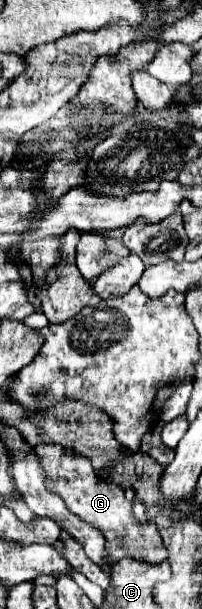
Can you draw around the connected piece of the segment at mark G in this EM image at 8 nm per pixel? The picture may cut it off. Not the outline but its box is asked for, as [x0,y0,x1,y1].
[36,443,168,563]

